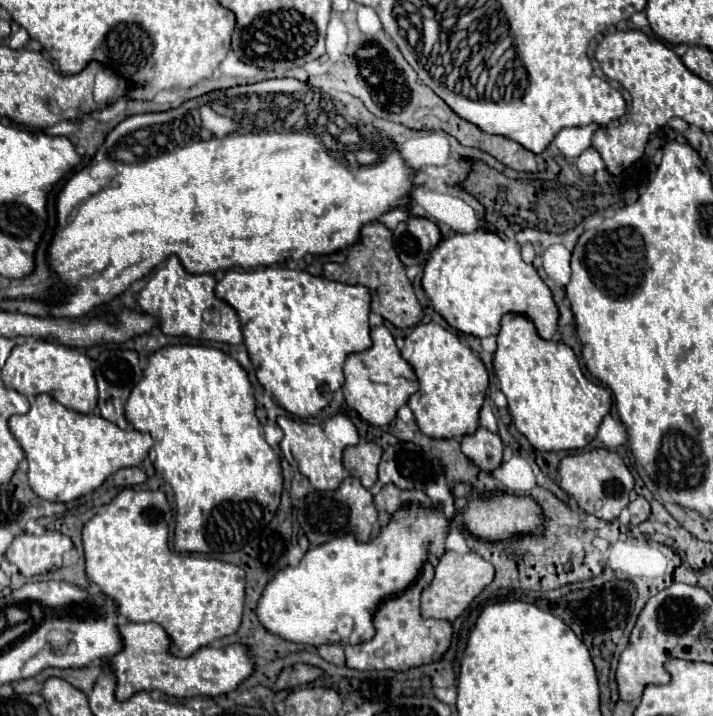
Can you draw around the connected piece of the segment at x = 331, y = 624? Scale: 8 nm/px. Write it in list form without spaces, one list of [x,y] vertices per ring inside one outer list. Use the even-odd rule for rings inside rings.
[[[410,505],[404,511],[394,513],[390,525],[368,543],[360,543],[356,541],[356,537],[344,535],[344,537],[330,539],[318,547],[310,547],[306,555],[302,557],[300,565],[280,569],[280,573],[276,573],[276,577],[264,587],[264,593],[256,607],[258,621],[272,635],[282,637],[284,641],[304,643],[312,647],[320,647],[326,643],[358,645],[358,643],[370,641],[376,635],[372,619],[378,607],[386,599],[398,597],[400,593],[404,593],[420,577],[430,553],[434,553],[436,557],[444,555],[444,543],[450,533],[452,521],[454,519],[448,519],[444,515],[442,505],[434,505],[434,507],[422,507],[422,505],[412,507]]]

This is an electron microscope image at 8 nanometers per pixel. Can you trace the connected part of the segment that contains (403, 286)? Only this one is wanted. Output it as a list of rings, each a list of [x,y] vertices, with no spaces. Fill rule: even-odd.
[[[374,221],[362,227],[360,241],[348,251],[344,263],[334,263],[332,277],[342,283],[350,285],[364,285],[370,289],[372,295],[371,311],[382,315],[396,327],[414,327],[422,319],[422,307],[414,295],[412,283],[406,277],[406,269],[396,257],[392,245],[392,233],[386,225]]]

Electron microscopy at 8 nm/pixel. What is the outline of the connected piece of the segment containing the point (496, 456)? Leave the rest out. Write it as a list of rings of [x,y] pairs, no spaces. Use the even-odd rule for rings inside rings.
[[[478,427],[476,433],[462,437],[462,453],[482,471],[492,471],[502,463],[502,441],[496,433]]]

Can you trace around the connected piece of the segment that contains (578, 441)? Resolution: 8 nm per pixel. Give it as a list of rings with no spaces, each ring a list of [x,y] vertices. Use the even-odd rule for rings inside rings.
[[[510,313],[502,317],[502,327],[498,333],[498,349],[494,353],[494,369],[498,369],[500,389],[508,399],[508,409],[514,427],[538,451],[572,451],[586,447],[596,437],[600,421],[610,413],[612,407],[610,391],[604,385],[586,379],[574,351],[562,341],[542,339],[536,333],[534,323],[524,315]]]

